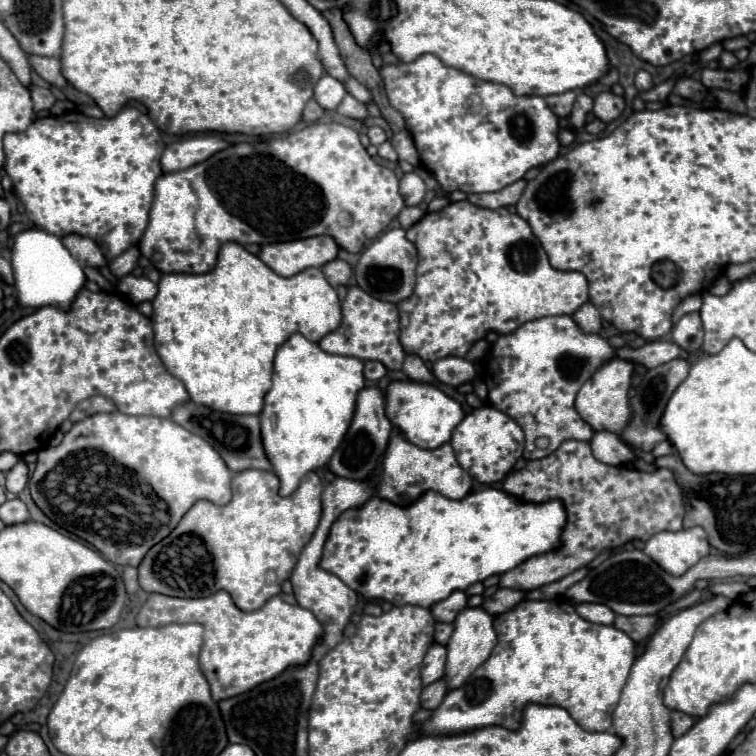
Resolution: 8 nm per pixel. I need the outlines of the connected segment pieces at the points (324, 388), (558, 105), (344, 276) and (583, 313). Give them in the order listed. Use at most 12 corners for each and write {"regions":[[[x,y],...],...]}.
{"regions":[[[276,352],[262,446],[290,496],[340,446],[362,360]],[[576,92],[546,96],[556,116],[568,118]],[[332,260],[322,266],[326,280],[334,288],[348,284],[350,264]],[[590,302],[574,312],[584,332],[600,332],[602,316]]]}

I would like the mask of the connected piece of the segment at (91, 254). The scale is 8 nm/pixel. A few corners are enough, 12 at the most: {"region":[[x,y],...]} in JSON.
{"region":[[68,234],[62,244],[82,266],[106,264],[102,250],[88,236]]}

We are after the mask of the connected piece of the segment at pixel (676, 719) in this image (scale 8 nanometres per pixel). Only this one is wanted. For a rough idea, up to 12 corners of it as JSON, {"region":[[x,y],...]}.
{"region":[[672,712],[674,738],[684,736],[694,726],[694,718]]}

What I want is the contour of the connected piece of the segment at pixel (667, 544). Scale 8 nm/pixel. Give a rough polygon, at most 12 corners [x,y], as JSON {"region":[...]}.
{"region":[[696,526],[658,532],[644,552],[680,576],[710,554]]}

